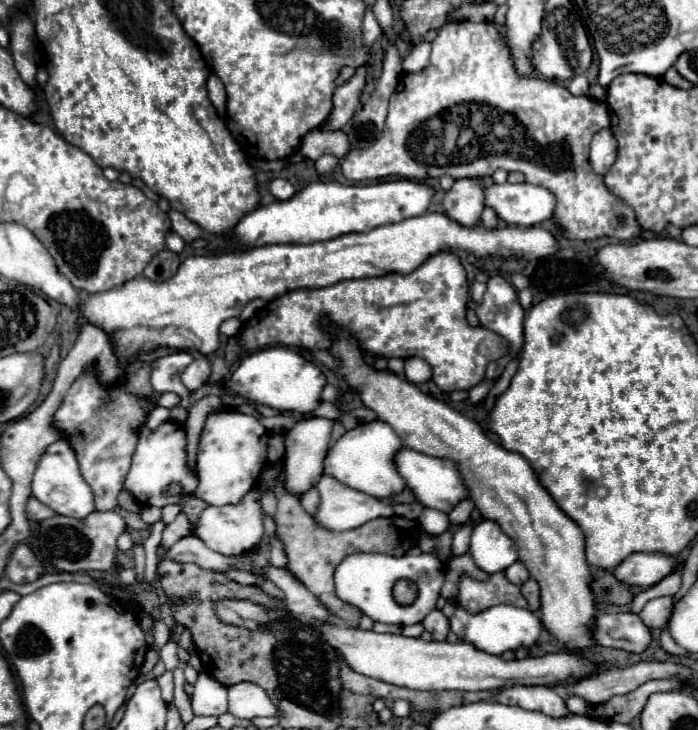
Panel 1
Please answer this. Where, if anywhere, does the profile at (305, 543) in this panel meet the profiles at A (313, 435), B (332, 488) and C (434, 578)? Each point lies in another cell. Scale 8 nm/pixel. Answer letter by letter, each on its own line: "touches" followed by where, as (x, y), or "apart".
A: touches (286, 485)
B: touches (351, 528)
C: touches (355, 554)

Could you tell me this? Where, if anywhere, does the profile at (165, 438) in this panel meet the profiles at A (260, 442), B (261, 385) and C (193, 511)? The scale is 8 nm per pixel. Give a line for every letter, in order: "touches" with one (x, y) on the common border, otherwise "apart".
A: touches (197, 481)
B: apart
C: touches (184, 495)

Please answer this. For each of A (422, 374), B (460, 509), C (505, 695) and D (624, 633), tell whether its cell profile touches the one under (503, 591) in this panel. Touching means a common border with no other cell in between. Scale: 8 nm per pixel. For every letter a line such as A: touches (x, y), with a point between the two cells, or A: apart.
A: apart
B: apart
C: apart
D: apart

